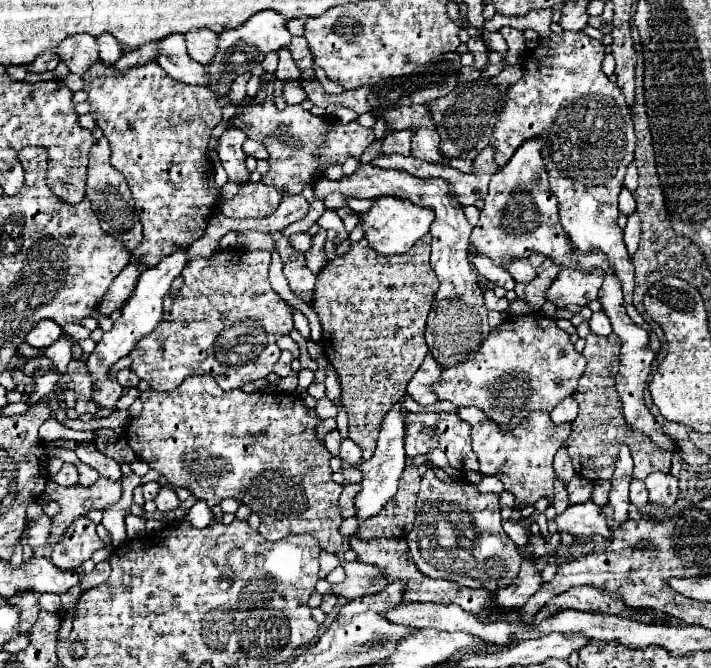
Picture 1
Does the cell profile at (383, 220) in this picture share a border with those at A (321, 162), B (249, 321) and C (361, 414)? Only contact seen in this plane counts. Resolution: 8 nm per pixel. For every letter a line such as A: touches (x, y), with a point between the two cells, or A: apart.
A: apart
B: apart
C: touches (393, 254)

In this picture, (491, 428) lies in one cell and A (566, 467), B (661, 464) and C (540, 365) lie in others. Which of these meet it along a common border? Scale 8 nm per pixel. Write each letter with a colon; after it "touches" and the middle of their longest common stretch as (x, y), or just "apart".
A: touches (553, 461)
B: touches (569, 434)
C: touches (496, 422)

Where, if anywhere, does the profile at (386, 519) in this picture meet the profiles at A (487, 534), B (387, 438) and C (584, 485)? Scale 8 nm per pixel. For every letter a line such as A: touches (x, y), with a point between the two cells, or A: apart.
A: touches (415, 509)
B: touches (389, 501)
C: apart

